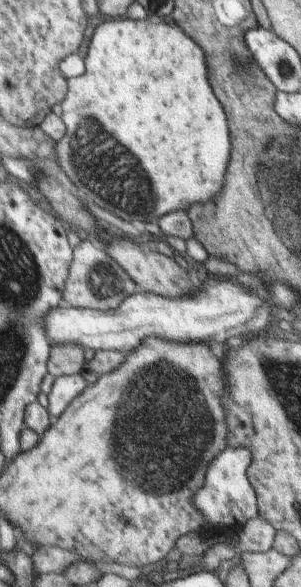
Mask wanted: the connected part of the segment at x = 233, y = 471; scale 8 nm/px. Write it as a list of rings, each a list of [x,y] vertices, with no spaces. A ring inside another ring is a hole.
[[[228,447],[210,461],[200,489],[192,498],[193,509],[201,514],[201,528],[208,535],[224,535],[237,531],[247,520],[257,516],[257,500],[247,479],[250,462],[248,450]]]

